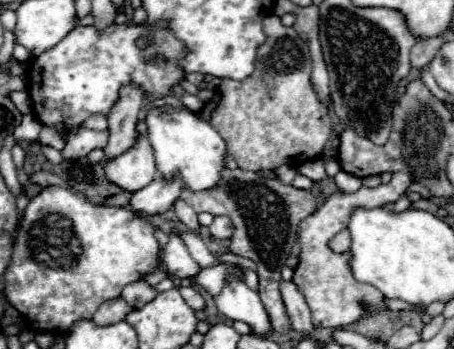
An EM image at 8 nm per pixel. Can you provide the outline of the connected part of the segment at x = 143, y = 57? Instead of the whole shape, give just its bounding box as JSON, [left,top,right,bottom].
[28,20,188,140]

